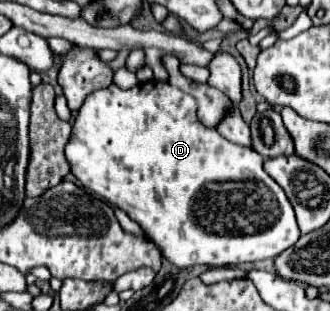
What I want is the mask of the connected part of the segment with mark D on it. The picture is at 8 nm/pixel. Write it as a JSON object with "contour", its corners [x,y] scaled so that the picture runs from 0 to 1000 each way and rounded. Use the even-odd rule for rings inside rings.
{"contour":[[[445,260],[445,267],[415,267],[397,286],[367,286],[348,267],[336,267],[318,286],[294,286],[282,293],[258,331],[245,338],[227,389],[221,389],[221,428],[215,447],[197,473],[197,505],[215,531],[215,556],[245,582],[255,608],[312,640],[342,666],[358,666],[367,678],[379,678],[403,711],[421,717],[421,730],[439,743],[445,768],[458,781],[476,788],[476,801],[488,807],[488,820],[518,839],[524,852],[561,865],[579,852],[627,852],[627,859],[676,859],[676,852],[730,852],[730,846],[755,846],[755,839],[791,839],[791,833],[827,833],[845,814],[858,814],[870,794],[894,788],[894,775],[912,762],[912,743],[900,730],[894,711],[894,685],[888,666],[864,627],[864,614],[809,563],[809,550],[797,550],[797,505],[779,498],[779,486],[767,486],[761,473],[736,473],[718,460],[688,453],[682,441],[670,441],[658,428],[658,415],[645,408],[621,408],[603,383],[597,383],[597,331],[579,305],[555,299],[548,286],[494,267],[494,260]]]}

